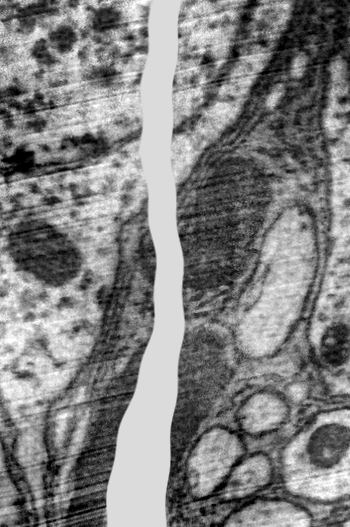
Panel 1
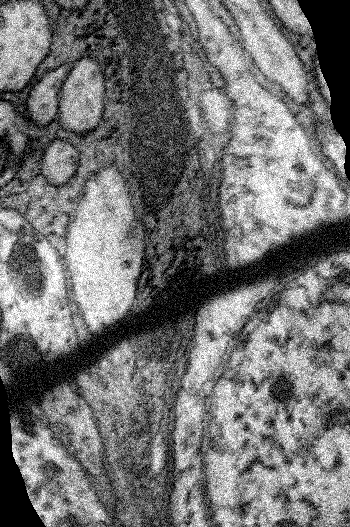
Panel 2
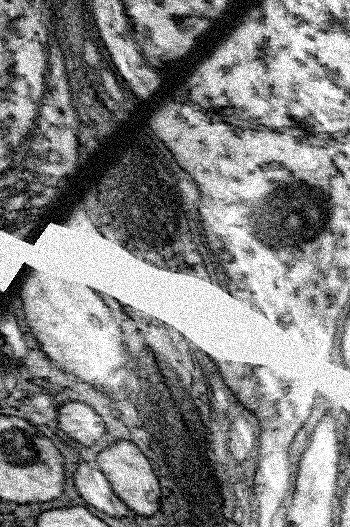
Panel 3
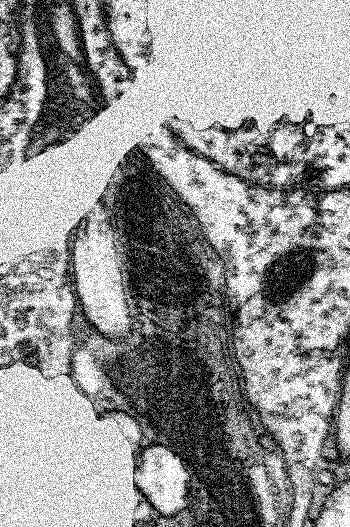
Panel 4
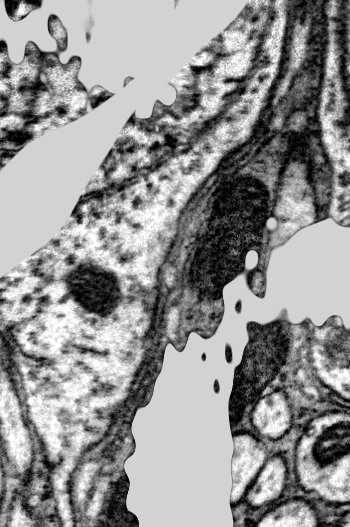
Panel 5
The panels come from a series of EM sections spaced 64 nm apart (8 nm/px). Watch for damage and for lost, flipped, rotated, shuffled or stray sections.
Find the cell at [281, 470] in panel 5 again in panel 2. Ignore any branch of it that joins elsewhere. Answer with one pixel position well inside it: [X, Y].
[41, 108]

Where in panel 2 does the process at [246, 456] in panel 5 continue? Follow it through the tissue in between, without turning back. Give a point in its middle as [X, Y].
[80, 103]

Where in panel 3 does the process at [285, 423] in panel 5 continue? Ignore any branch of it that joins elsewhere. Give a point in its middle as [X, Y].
[81, 425]

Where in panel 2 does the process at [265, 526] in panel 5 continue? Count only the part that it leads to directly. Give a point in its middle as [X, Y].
[3, 56]

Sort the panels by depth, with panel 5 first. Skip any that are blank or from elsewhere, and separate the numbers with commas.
5, 4, 1, 3, 2

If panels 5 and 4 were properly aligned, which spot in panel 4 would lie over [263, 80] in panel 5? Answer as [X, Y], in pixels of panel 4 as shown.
[98, 50]

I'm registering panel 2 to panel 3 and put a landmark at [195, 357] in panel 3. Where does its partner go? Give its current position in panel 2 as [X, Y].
[197, 192]

